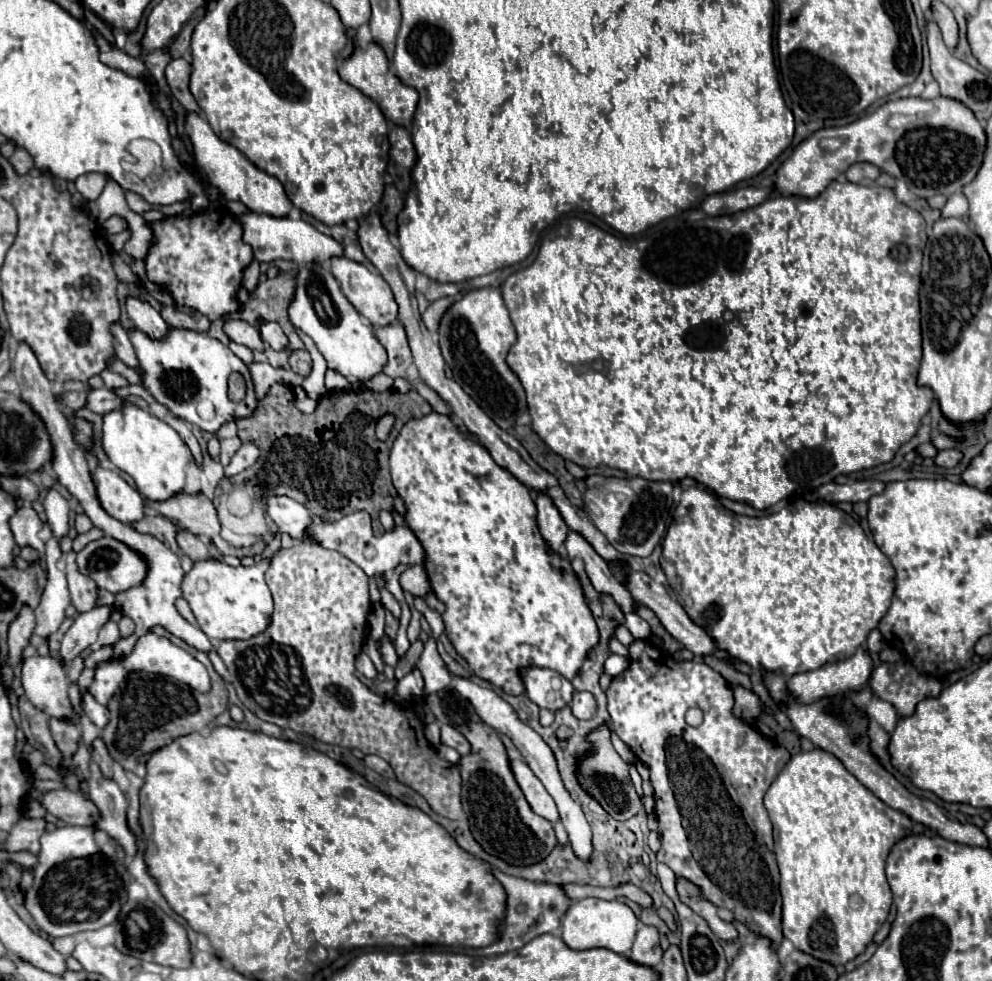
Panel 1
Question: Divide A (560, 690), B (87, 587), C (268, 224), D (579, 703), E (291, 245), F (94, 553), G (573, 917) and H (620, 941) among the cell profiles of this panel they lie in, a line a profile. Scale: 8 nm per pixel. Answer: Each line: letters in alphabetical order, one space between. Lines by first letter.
A
B
C E
D
F
G H

